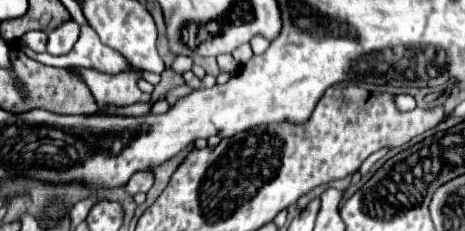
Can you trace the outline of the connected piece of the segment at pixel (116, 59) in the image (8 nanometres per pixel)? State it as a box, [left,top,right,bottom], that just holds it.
[20,25,127,75]

